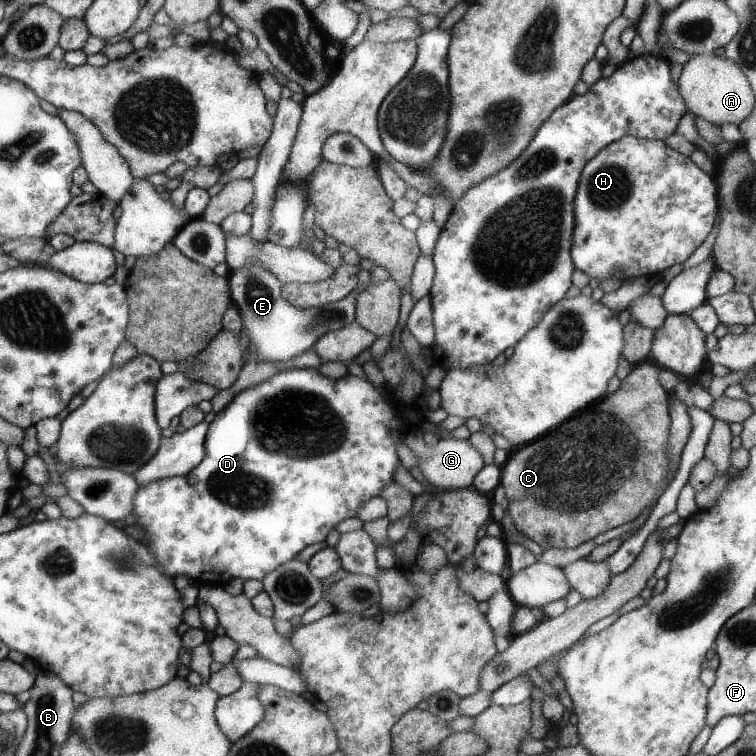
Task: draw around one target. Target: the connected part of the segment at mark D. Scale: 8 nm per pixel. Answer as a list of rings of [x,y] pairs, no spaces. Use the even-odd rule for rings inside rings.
[[[295,367],[282,370],[253,388],[241,391],[222,411],[215,414],[214,420],[208,426],[205,437],[206,453],[196,468],[195,479],[190,474],[188,477],[171,477],[147,485],[139,485],[133,500],[131,514],[138,517],[137,524],[140,524],[145,532],[145,540],[142,542],[148,540],[148,548],[150,548],[151,553],[154,553],[157,563],[162,566],[167,575],[176,578],[178,575],[185,574],[199,587],[202,585],[224,586],[236,577],[245,581],[261,581],[273,573],[278,566],[294,559],[301,550],[310,544],[326,541],[326,537],[333,528],[337,529],[342,521],[356,517],[365,502],[378,497],[394,481],[399,456],[396,442],[394,442],[391,433],[398,430],[401,435],[404,435],[406,419],[410,422],[409,430],[418,431],[420,422],[412,424],[412,420],[417,414],[423,415],[416,410],[414,404],[406,408],[406,416],[402,414],[398,400],[395,406],[388,405],[386,398],[382,395],[382,390],[378,390],[367,376],[361,377],[348,373],[342,378],[334,380],[320,374],[318,368]]]

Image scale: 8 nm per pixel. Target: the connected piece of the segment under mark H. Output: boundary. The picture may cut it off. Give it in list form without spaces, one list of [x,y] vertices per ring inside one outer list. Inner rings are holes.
[[[632,135],[622,138],[606,145],[600,153],[586,164],[582,170],[578,189],[578,230],[573,230],[574,235],[574,266],[578,266],[582,272],[592,278],[604,280],[606,278],[618,278],[620,281],[645,277],[648,275],[659,275],[664,273],[672,265],[680,264],[688,260],[689,256],[700,248],[705,238],[713,230],[714,218],[718,210],[718,200],[716,200],[716,184],[714,180],[704,174],[690,157],[687,157],[672,148],[668,148],[664,141],[656,139],[641,139]]]

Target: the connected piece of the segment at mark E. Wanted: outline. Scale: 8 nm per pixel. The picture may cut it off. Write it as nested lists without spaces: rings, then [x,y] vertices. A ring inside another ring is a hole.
[[[251,263],[248,266],[242,267],[240,270],[230,271],[230,274],[227,277],[229,279],[229,287],[230,287],[230,294],[231,294],[231,298],[232,298],[232,303],[234,305],[236,305],[236,307],[238,308],[238,310],[240,312],[241,319],[242,319],[242,322],[243,322],[243,328],[246,329],[247,337],[249,338],[249,342],[255,346],[254,350],[256,350],[256,352],[259,354],[259,356],[263,360],[266,360],[266,361],[267,360],[268,361],[270,360],[272,362],[278,362],[278,360],[290,360],[290,358],[294,358],[294,356],[298,356],[298,354],[302,354],[302,352],[306,352],[306,350],[312,349],[313,346],[316,344],[316,342],[318,342],[318,340],[320,340],[320,338],[322,338],[322,336],[324,336],[326,333],[329,333],[330,331],[335,331],[335,330],[341,329],[343,326],[346,326],[347,324],[350,324],[355,319],[355,317],[356,317],[356,306],[355,306],[355,304],[356,304],[356,299],[357,299],[358,292],[360,292],[366,285],[369,285],[369,284],[372,284],[372,283],[375,283],[375,282],[378,282],[378,281],[384,281],[384,280],[387,280],[387,279],[389,279],[391,277],[390,276],[390,273],[383,266],[376,266],[373,270],[370,271],[370,273],[371,273],[371,281],[368,284],[358,283],[357,284],[357,287],[352,292],[350,292],[350,294],[348,296],[345,296],[343,299],[334,301],[333,303],[323,304],[322,306],[319,306],[318,308],[307,308],[307,309],[303,309],[303,308],[294,306],[293,304],[290,304],[290,302],[288,302],[282,296],[283,282],[273,272],[270,272],[269,270],[266,270],[265,267],[263,267],[259,263],[257,263],[256,265],[254,265],[253,263]]]

